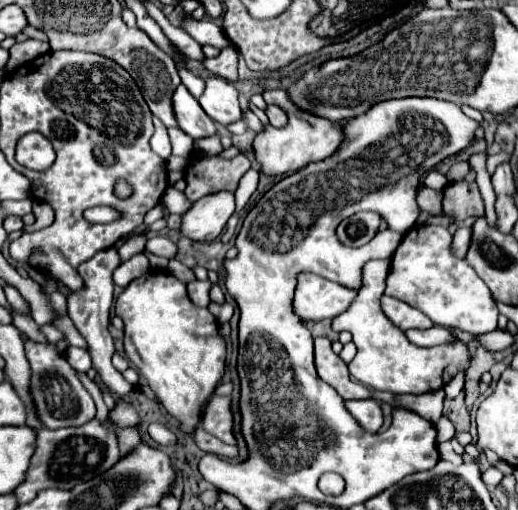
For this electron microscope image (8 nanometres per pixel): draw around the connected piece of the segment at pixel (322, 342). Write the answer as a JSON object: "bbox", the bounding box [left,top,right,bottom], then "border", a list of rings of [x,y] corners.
{"bbox":[314,337,374,399],"border":[[[328,337],[314,339],[314,357],[316,357],[316,371],[322,381],[338,391],[340,397],[348,399],[368,399],[374,397],[362,383],[350,379],[346,363],[332,351]]]}

